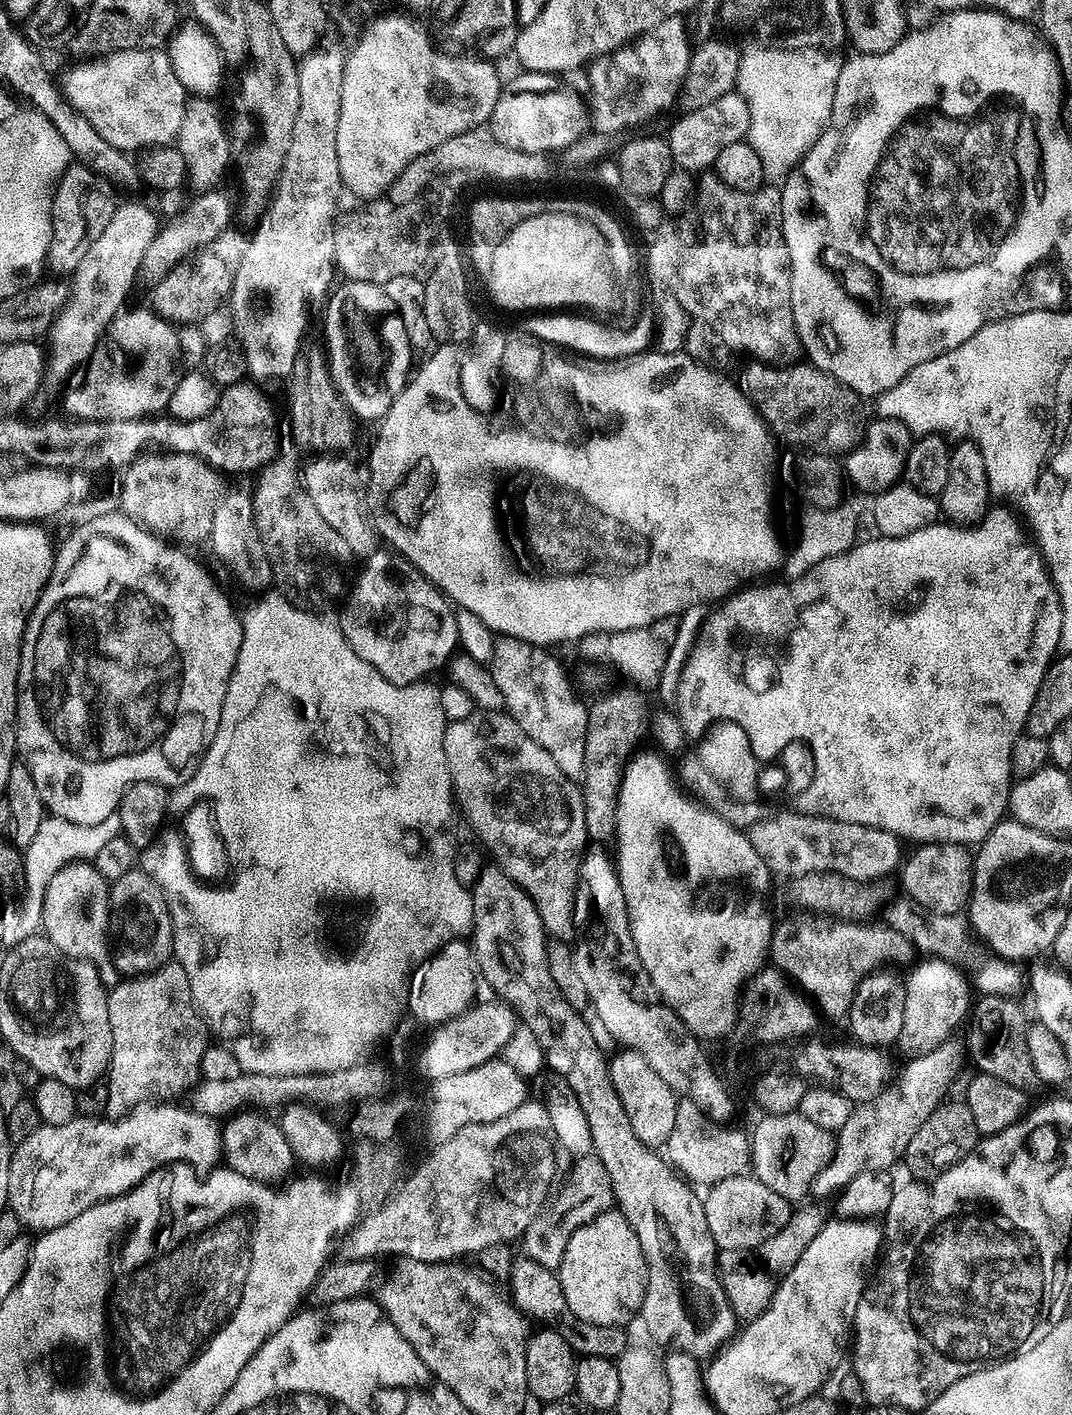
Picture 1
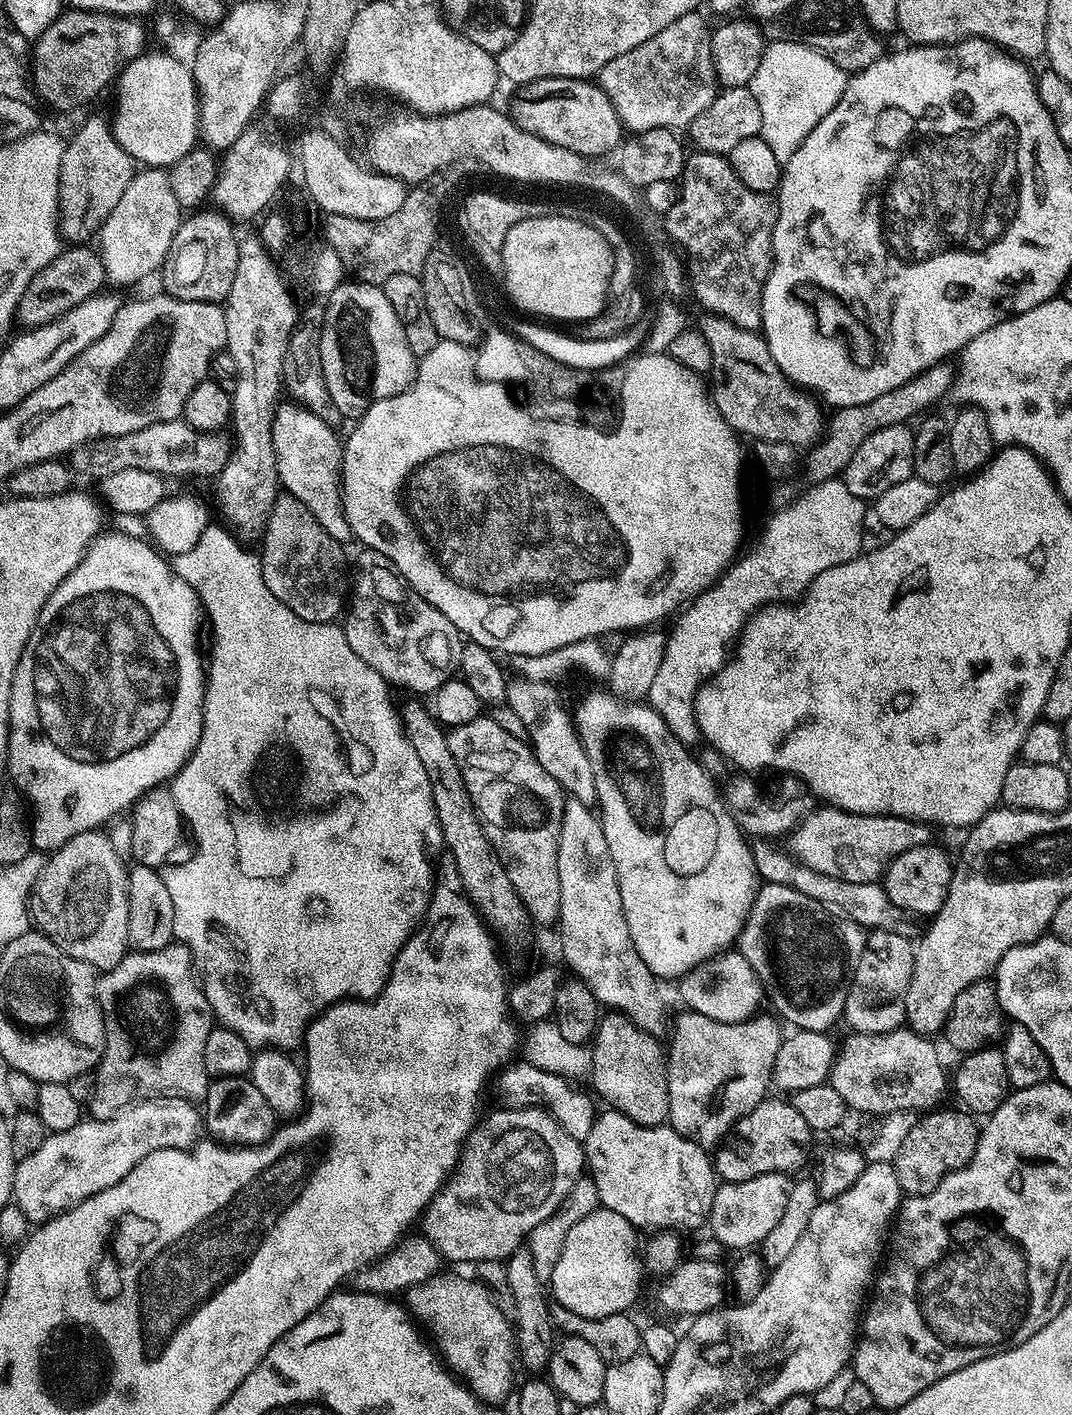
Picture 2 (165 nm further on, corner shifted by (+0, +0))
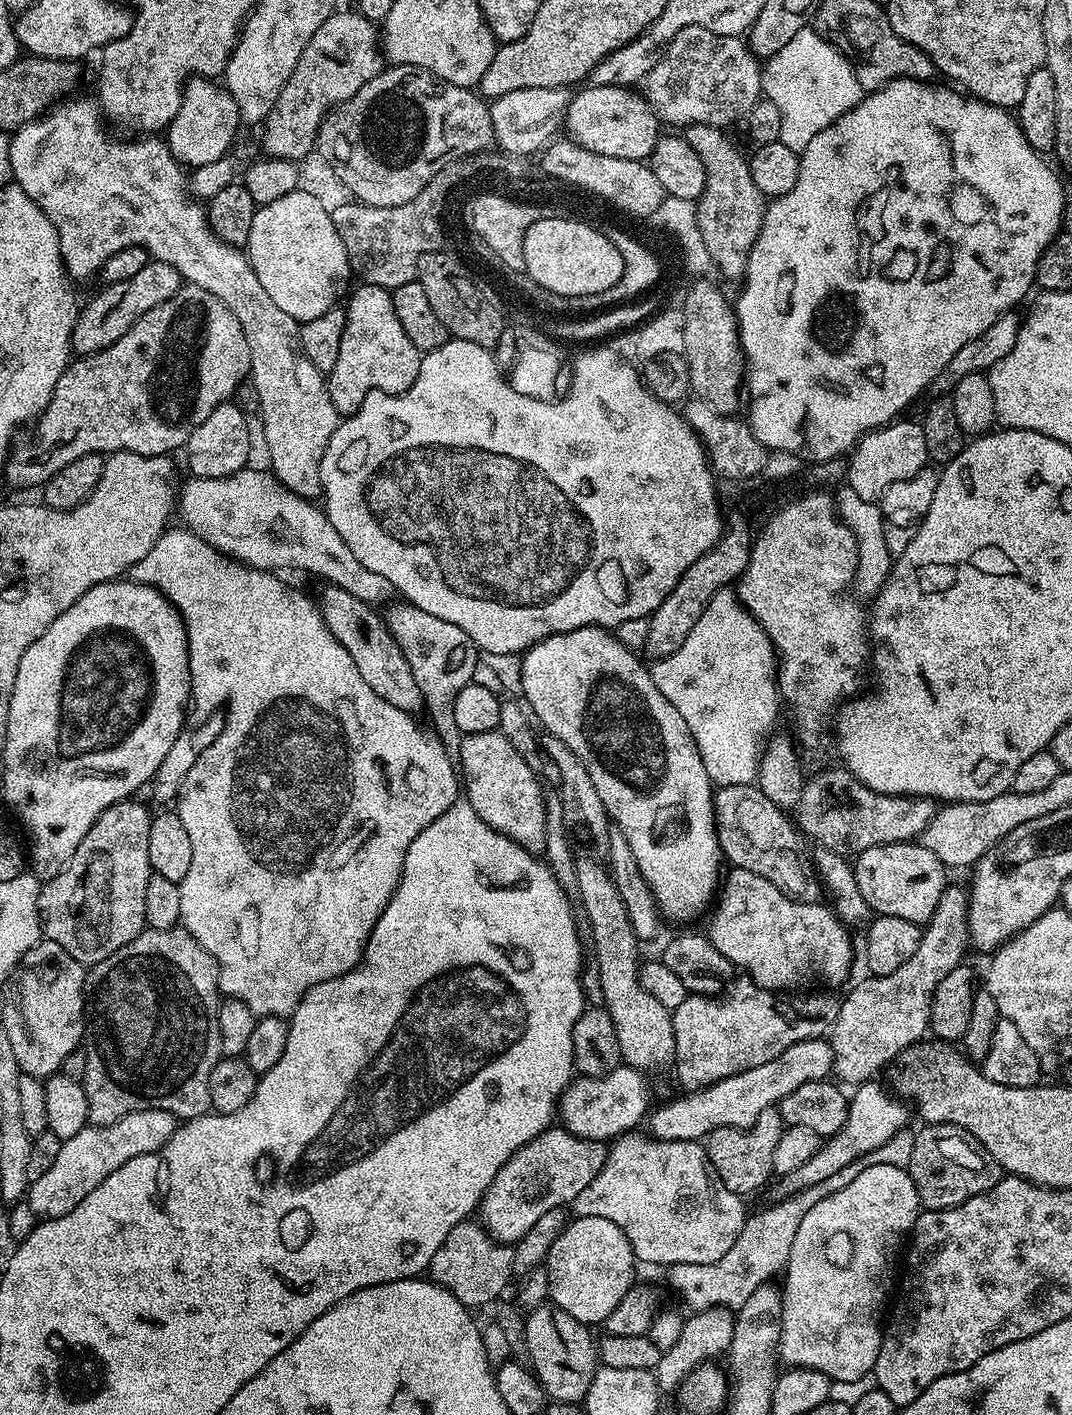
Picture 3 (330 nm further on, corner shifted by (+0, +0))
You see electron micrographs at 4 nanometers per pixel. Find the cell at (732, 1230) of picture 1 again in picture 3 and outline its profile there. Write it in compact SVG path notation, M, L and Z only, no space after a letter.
M869 1082L859 1085L853 1091L856 1093L851 1093L848 1102L848 1121L844 1124L844 1131L836 1136L827 1137L821 1143L818 1154L814 1154L814 1158L806 1158L806 1162L802 1162L802 1166L798 1166L798 1170L789 1172L787 1176L783 1177L779 1181L782 1193L801 1192L804 1188L823 1182L838 1170L842 1170L842 1166L850 1166L850 1162L861 1160L866 1154L878 1150L878 1146L890 1142L890 1138L894 1138L909 1127L909 1105L901 1097L889 1091L887 1087L885 1088L880 1085L880 1082Z

